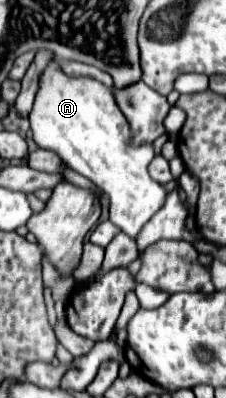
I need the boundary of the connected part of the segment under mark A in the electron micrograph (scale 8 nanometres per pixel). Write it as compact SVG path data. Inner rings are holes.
M54 57L42 71L42 77L38 81L38 93L34 107L28 115L30 119L30 129L32 129L32 139L38 147L42 149L54 149L70 169L76 173L88 177L92 183L96 183L110 199L110 221L118 225L128 237L136 237L140 229L146 225L146 221L164 205L166 201L166 191L160 183L150 179L148 175L148 165L154 159L152 145L140 145L132 147L130 145L130 129L126 125L126 119L122 117L122 111L118 109L114 101L112 89L104 87L100 81L94 77L72 77L62 71L62 63Z

